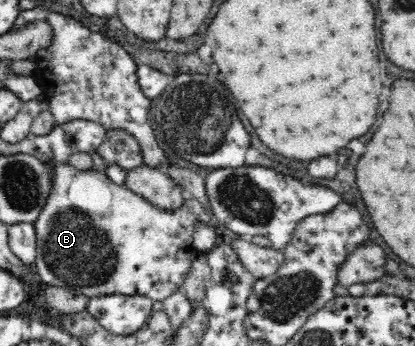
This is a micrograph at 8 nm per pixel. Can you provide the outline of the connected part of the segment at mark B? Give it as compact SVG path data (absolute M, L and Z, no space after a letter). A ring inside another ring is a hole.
M69 162L45 163L52 188L45 207L33 222L37 247L35 270L44 286L67 289L87 298L101 295L124 294L136 300L163 302L171 293L184 284L193 260L199 252L193 245L193 234L197 225L217 228L217 222L207 205L186 194L183 205L176 210L159 209L139 194L118 186L106 174L95 170L78 170Z

